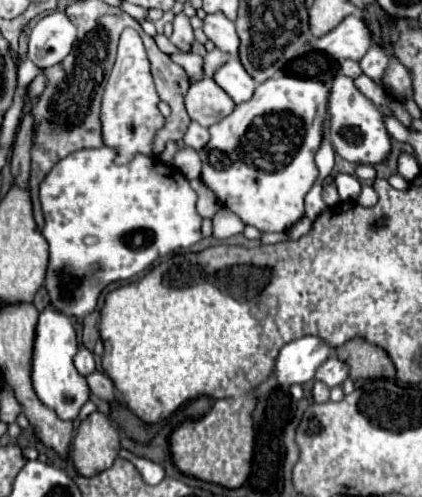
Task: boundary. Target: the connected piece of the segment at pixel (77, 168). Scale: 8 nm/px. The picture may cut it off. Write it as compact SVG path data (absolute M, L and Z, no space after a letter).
M99 147L99 149L81 149L75 151L71 155L67 155L65 159L61 159L47 175L47 179L41 183L41 191L39 191L39 199L41 199L41 207L43 207L43 215L45 215L45 227L43 227L43 237L49 243L49 269L47 269L47 277L45 277L45 289L49 291L49 299L51 305L57 311L63 311L67 317L85 317L87 313L91 313L97 305L99 293L113 281L127 281L135 275L139 275L141 271L145 271L155 259L175 251L175 249L187 249L193 243L197 243L201 239L201 221L203 217L197 213L195 203L197 203L197 193L193 191L193 187L189 185L185 175L179 175L179 171L175 171L175 167L163 165L159 159L151 159L145 155L137 155L135 159L131 159L125 165L115 165L115 149L111 147Z

